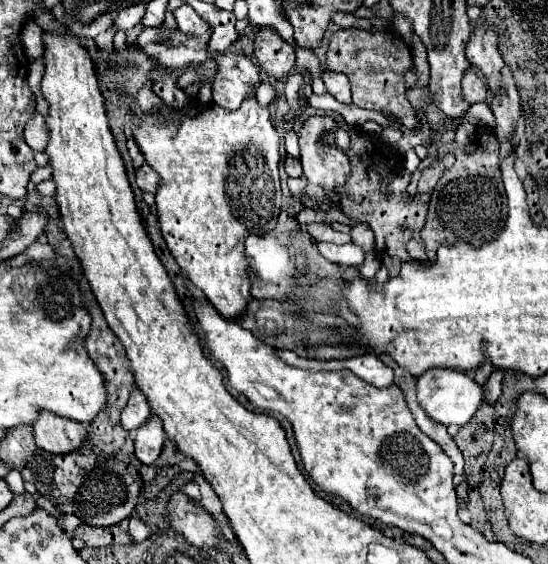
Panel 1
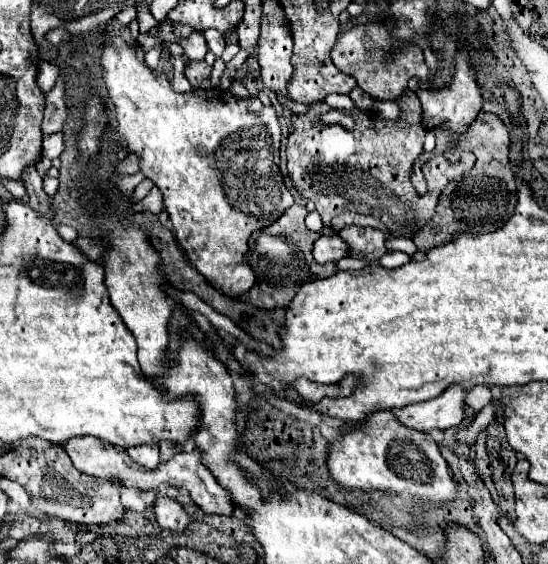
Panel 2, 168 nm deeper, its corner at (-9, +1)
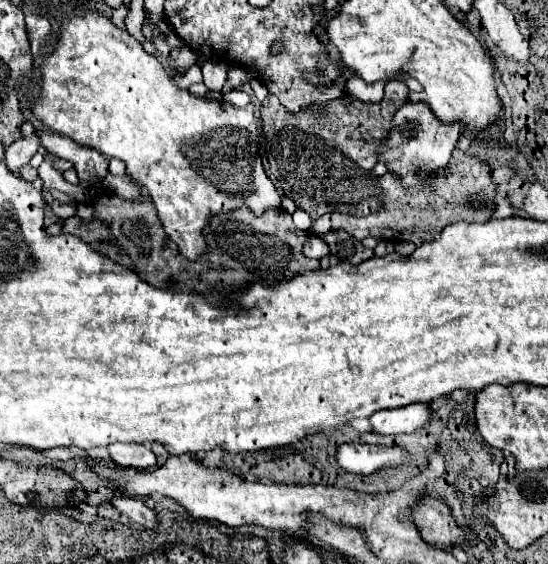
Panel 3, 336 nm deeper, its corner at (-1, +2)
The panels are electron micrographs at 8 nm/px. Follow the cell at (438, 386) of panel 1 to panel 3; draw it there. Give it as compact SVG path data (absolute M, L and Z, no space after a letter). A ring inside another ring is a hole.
M410 404L406 408L382 410L370 416L374 434L410 434L422 428L430 418L428 404Z

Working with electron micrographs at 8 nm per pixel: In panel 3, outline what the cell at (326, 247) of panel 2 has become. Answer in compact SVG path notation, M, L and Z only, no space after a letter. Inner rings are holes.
M310 234L304 248L302 248L302 252L308 258L322 258L322 256L328 256L328 244L320 236Z

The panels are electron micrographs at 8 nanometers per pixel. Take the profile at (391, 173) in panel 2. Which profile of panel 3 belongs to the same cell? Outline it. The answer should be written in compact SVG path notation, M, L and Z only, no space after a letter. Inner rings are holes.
M392 80L386 84L384 98L378 104L362 104L356 96L344 92L338 100L326 104L322 114L306 116L306 112L290 114L272 94L268 94L260 110L260 124L262 124L262 134L266 140L270 172L278 180L278 186L282 188L282 192L288 198L292 198L300 210L308 212L312 220L328 212L344 212L354 216L366 216L370 212L376 212L382 202L382 188L378 186L378 178L372 174L372 168L376 164L376 154L378 154L376 150L382 138L390 130L394 112L408 102L406 96L408 96L408 86L404 82Z

